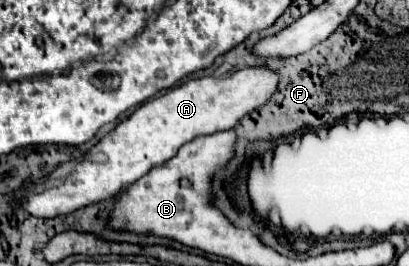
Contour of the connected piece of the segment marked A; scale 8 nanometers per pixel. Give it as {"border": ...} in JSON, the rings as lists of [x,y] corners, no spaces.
{"border":[[[241,67],[223,79],[189,79],[161,97],[145,101],[129,119],[121,121],[105,139],[91,147],[83,163],[79,159],[63,163],[51,177],[45,177],[39,185],[31,185],[23,205],[35,217],[55,217],[113,197],[123,187],[147,175],[155,165],[163,165],[175,157],[187,141],[233,129],[241,117],[253,109],[261,109],[271,99],[271,93],[277,91],[277,85],[279,75],[269,67]]]}

